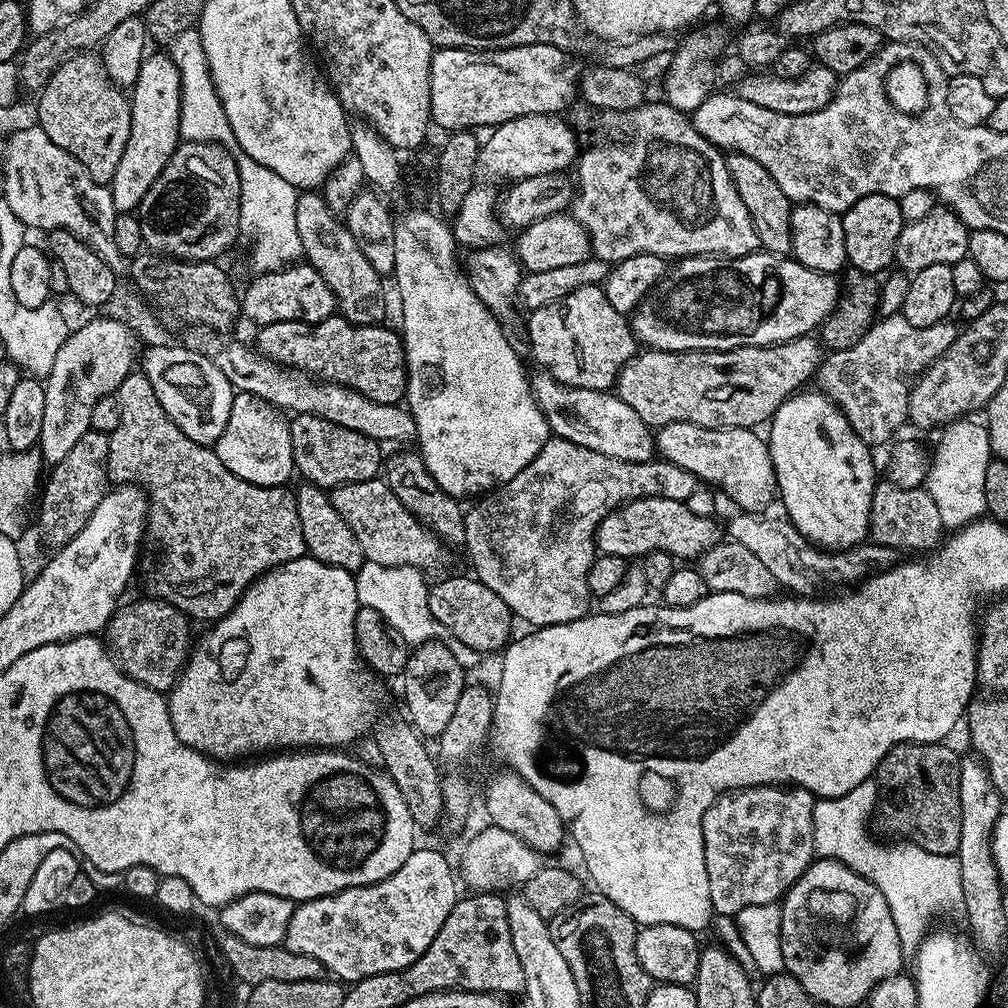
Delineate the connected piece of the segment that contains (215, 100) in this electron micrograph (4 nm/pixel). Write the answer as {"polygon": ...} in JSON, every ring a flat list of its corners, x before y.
{"polygon":[[196,28,178,34,170,41,170,55,180,71,180,139,193,144,206,142,207,144,221,144,234,158,238,166,240,179,240,227,243,235,252,239,252,272,273,272,279,268,287,268,295,264,302,256,302,238,298,238,298,222,296,221,296,198,298,189,290,186,286,178,278,178,274,170,262,166,262,162,254,162,250,154,246,154,238,146,234,130,230,130,230,122,226,120,226,110,222,110,222,102,216,93,212,76,208,72,206,50,202,50,202,38]]}

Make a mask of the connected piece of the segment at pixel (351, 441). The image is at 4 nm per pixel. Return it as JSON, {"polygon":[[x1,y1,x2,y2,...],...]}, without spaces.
{"polygon":[[302,412,291,417,288,425,290,430,290,446,292,447,292,462,297,473,300,472,304,475,303,479,309,484,314,484,318,488,325,490,331,490,342,486,343,484,353,484,354,482,366,482,367,480,375,480,381,475,382,472,382,460,380,464,380,448,382,448,381,441,375,440,374,438,366,438,366,434,358,434,358,430,346,430,346,426,338,426,334,422,330,422,326,418,318,418,314,414,309,412]]}

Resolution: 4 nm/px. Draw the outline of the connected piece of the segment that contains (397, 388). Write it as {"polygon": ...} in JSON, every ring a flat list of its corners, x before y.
{"polygon":[[334,314,317,324,274,322,265,324,254,339,255,347,267,358,297,372,353,388,374,402,400,404,408,381,404,342,399,331,380,324,358,325]]}

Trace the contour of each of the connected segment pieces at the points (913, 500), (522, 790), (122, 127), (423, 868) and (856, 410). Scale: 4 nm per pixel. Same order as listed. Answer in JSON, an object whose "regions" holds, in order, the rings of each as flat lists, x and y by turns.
{"regions":[[[887,482,877,483,868,526,871,539,875,543,901,550,907,548,932,550,946,536,942,514,938,514,938,506,935,505,934,498,930,498,928,489,924,486,902,490,902,486,894,486]],[[504,770,501,776,496,776,489,782,484,808,495,827,510,830,510,834,522,838,522,842,526,842,535,852,556,852,560,843,566,840,566,825,558,810,554,810,546,798,542,798,521,776,511,770]],[[95,51,77,52,69,55,47,77,44,87,39,89,40,101,36,104,38,126,62,150,66,150,94,178,94,182,111,185,114,170,118,170,118,162,122,158,122,150,126,150,126,138,130,138,130,118,132,117,132,101,125,89,113,82,106,74,104,61]],[[417,847,410,858,406,858,406,862,394,870,394,874,379,880,377,884,354,886,329,896,297,903,290,926,286,928,283,947,294,950,294,954,310,954,310,958,318,958,318,962,322,962,322,966,340,982,355,982,374,974,402,970,418,962,418,958,426,954,430,942,438,938,442,922,450,918,450,910,454,910,458,899,456,880,458,884,453,865,452,868,448,865,442,853,432,848]],[[903,314,877,319,872,329,858,342,854,342,850,350,838,350,823,357,818,373,819,391,840,407,858,438,865,440,869,446,887,445,897,435,895,432,908,420,908,399,913,384,956,341,957,335,958,328,952,322,941,322,923,328,910,326]]]}

